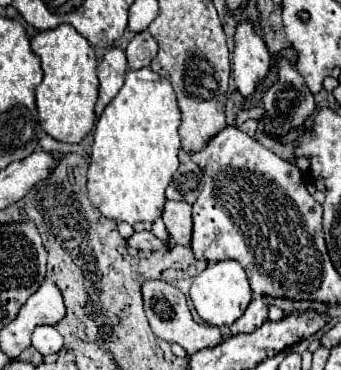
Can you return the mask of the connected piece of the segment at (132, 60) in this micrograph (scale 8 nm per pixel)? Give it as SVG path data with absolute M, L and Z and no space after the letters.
M148 30L138 32L132 42L126 48L126 56L128 56L128 68L138 70L144 66L150 66L150 60L156 56L158 52L158 44L152 38L152 34Z

